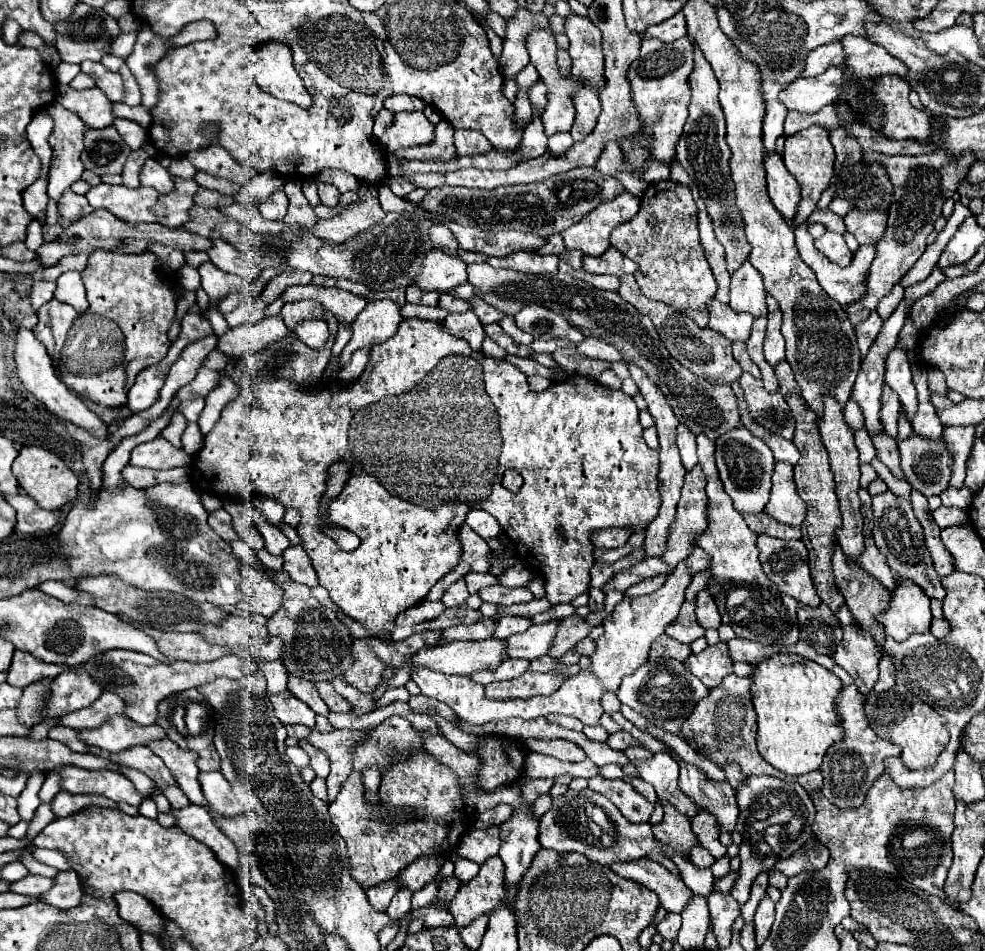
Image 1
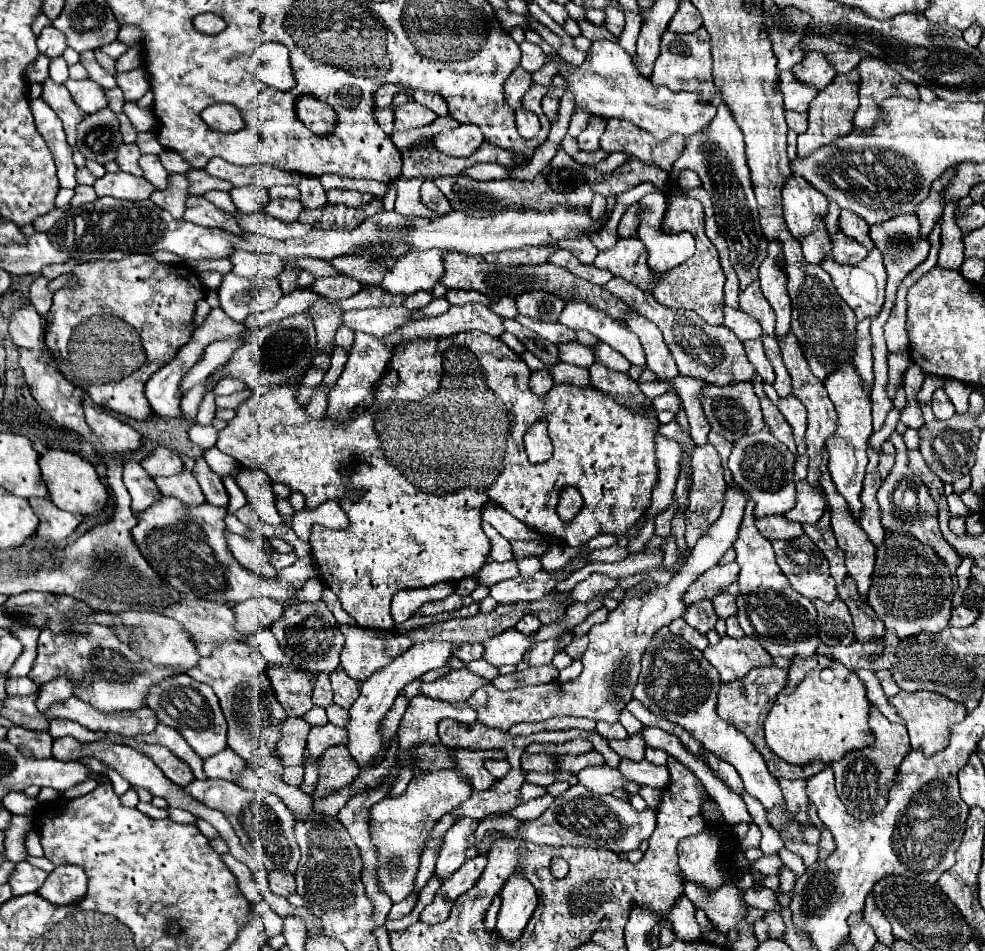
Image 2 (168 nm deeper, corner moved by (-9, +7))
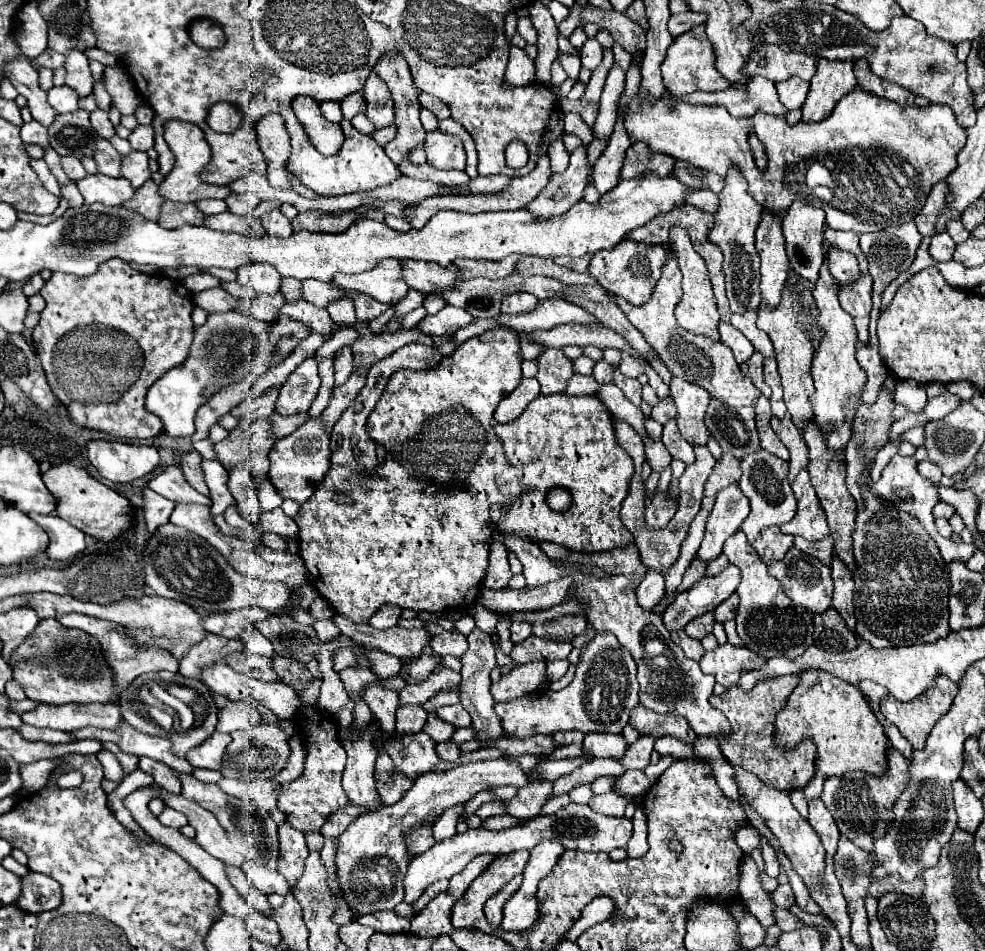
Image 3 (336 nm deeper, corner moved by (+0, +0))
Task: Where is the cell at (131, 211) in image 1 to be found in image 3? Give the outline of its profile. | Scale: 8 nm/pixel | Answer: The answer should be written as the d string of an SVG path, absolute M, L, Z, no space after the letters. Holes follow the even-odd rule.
M88 175L80 181L76 181L76 187L80 189L84 203L94 203L100 201L104 205L122 205L128 199L132 199L134 189L130 183L120 177L120 179L110 179L106 175Z

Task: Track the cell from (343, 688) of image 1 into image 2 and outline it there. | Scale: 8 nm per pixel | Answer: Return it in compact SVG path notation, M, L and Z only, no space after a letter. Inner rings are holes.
M423 642L417 646L411 646L405 654L395 658L389 666L383 670L375 672L361 684L361 696L355 700L355 704L349 710L349 720L347 720L347 748L357 764L371 764L375 756L383 750L383 736L379 736L379 724L383 724L383 716L391 710L391 704L395 696L415 678L421 678L425 672L441 668L451 656L453 656L453 644L449 642Z

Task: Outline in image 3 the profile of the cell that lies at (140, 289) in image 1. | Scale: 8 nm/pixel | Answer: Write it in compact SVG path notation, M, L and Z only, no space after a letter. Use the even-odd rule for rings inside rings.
M110 259L90 277L52 273L40 295L46 299L46 307L40 313L40 323L34 327L32 341L48 383L54 395L66 405L72 421L120 439L150 439L162 433L162 421L144 409L144 397L156 379L188 357L194 335L190 319L194 303L184 283L176 283L174 289L168 277L144 275L122 259Z

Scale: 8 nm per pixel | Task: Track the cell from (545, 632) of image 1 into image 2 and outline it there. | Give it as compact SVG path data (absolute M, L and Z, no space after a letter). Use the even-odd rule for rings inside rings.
M509 628L507 632L501 632L499 636L493 636L483 642L483 660L487 660L493 666L519 664L525 652L531 648L531 644L533 636L525 636L515 628Z

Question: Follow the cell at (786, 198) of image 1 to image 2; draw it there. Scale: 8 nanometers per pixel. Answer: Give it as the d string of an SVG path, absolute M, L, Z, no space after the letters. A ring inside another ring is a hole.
M787 178L783 186L783 208L785 208L785 222L789 232L799 240L803 248L803 256L809 264L819 264L825 260L825 256L831 254L831 238L825 226L825 214L827 214L829 200L815 190L809 182L803 178Z

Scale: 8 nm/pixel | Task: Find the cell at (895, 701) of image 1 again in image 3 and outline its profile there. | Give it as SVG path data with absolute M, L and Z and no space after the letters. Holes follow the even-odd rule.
M940 675L940 677L938 677L938 687L922 693L920 697L916 697L916 699L912 699L912 701L908 701L908 703L902 703L902 701L898 701L898 699L894 699L894 697L890 695L890 697L886 697L886 699L880 701L880 711L882 711L882 715L884 715L890 723L894 723L894 725L898 727L898 731L912 743L914 749L924 749L924 747L926 747L926 739L928 739L934 723L950 709L956 693L958 693L958 685Z

